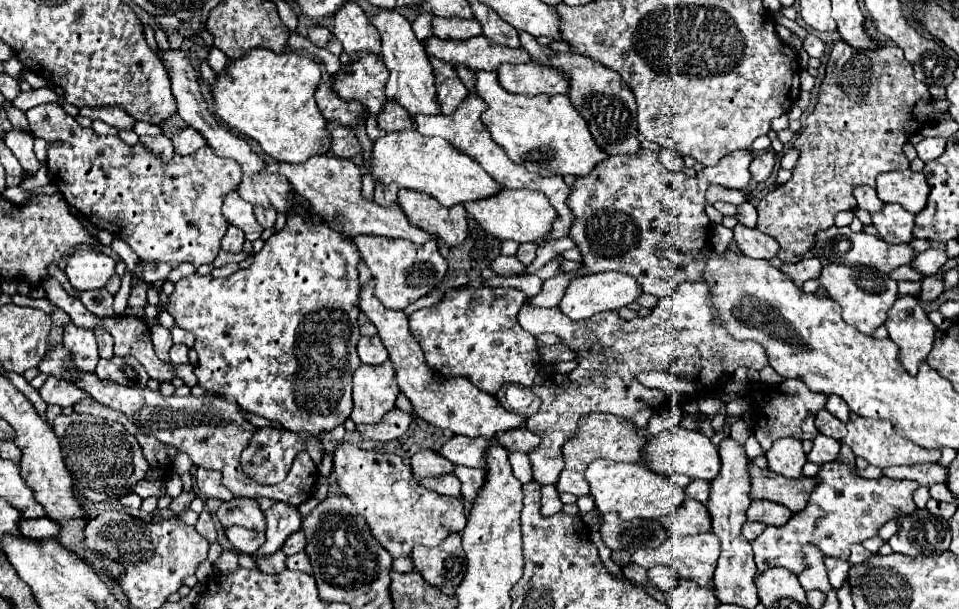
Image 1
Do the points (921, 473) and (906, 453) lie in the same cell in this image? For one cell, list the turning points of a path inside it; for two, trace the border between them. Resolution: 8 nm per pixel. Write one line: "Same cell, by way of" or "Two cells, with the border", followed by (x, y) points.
Two cells, with the border (882, 469), (890, 468), (891, 466), (896, 465), (912, 466), (915, 464), (938, 463)

